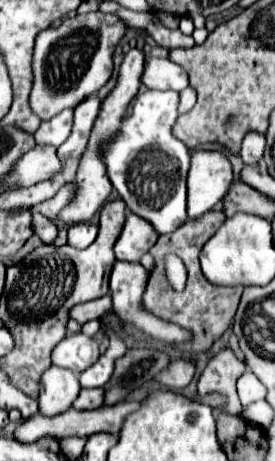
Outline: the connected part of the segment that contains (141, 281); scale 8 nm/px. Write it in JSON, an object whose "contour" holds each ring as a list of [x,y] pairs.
{"contour":[[[115,262],[113,270],[111,270],[111,298],[113,298],[113,312],[117,314],[119,320],[135,326],[137,330],[141,330],[143,334],[151,336],[153,340],[161,340],[167,344],[185,344],[191,340],[189,332],[185,332],[185,328],[181,330],[177,324],[169,324],[157,316],[153,316],[149,310],[145,310],[145,306],[141,304],[141,296],[145,292],[145,284],[147,284],[149,272],[139,264],[139,262]]]}

